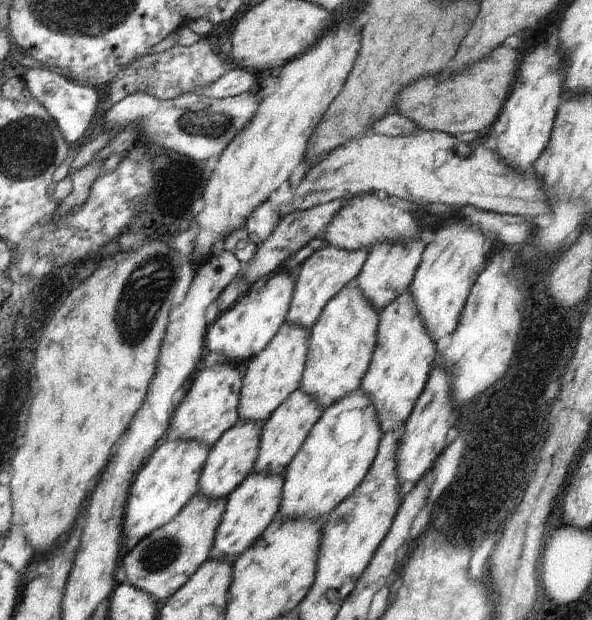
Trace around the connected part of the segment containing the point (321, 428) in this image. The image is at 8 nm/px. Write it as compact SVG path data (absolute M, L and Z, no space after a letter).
M361 388L326 407L302 449L287 466L278 516L325 519L331 510L361 485L377 457L382 432L374 404Z

